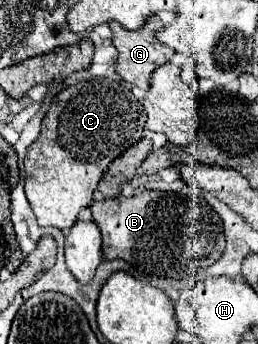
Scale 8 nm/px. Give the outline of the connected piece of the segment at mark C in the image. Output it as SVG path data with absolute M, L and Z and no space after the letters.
M91 79L83 81L73 87L65 87L51 103L39 137L35 143L27 149L25 157L25 195L29 199L29 205L33 213L39 219L39 225L43 227L57 227L57 229L71 229L77 221L77 213L83 207L89 207L93 203L93 191L99 185L99 179L107 173L107 167L115 157L123 155L127 147L133 147L143 137L145 129L145 109L137 101L133 87L129 83L123 83L121 79Z

